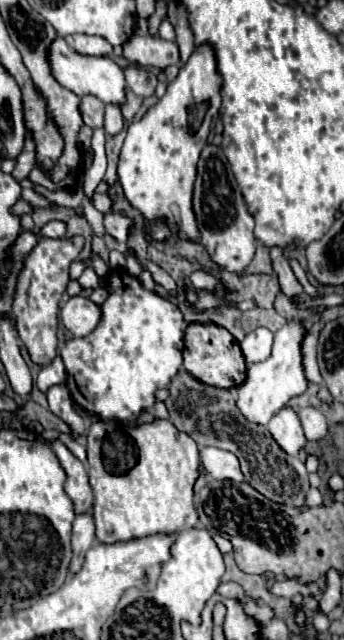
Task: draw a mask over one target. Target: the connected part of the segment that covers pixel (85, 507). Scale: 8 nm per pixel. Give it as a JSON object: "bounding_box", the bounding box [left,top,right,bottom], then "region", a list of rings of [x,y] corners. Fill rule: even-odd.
{"bounding_box":[52,440,92,514],"region":[[[56,440],[52,444],[52,450],[56,454],[56,458],[60,460],[60,466],[66,472],[66,494],[72,498],[74,502],[74,510],[76,514],[80,512],[90,512],[92,508],[92,488],[88,484],[88,474],[82,466],[82,462],[60,442]]]}

